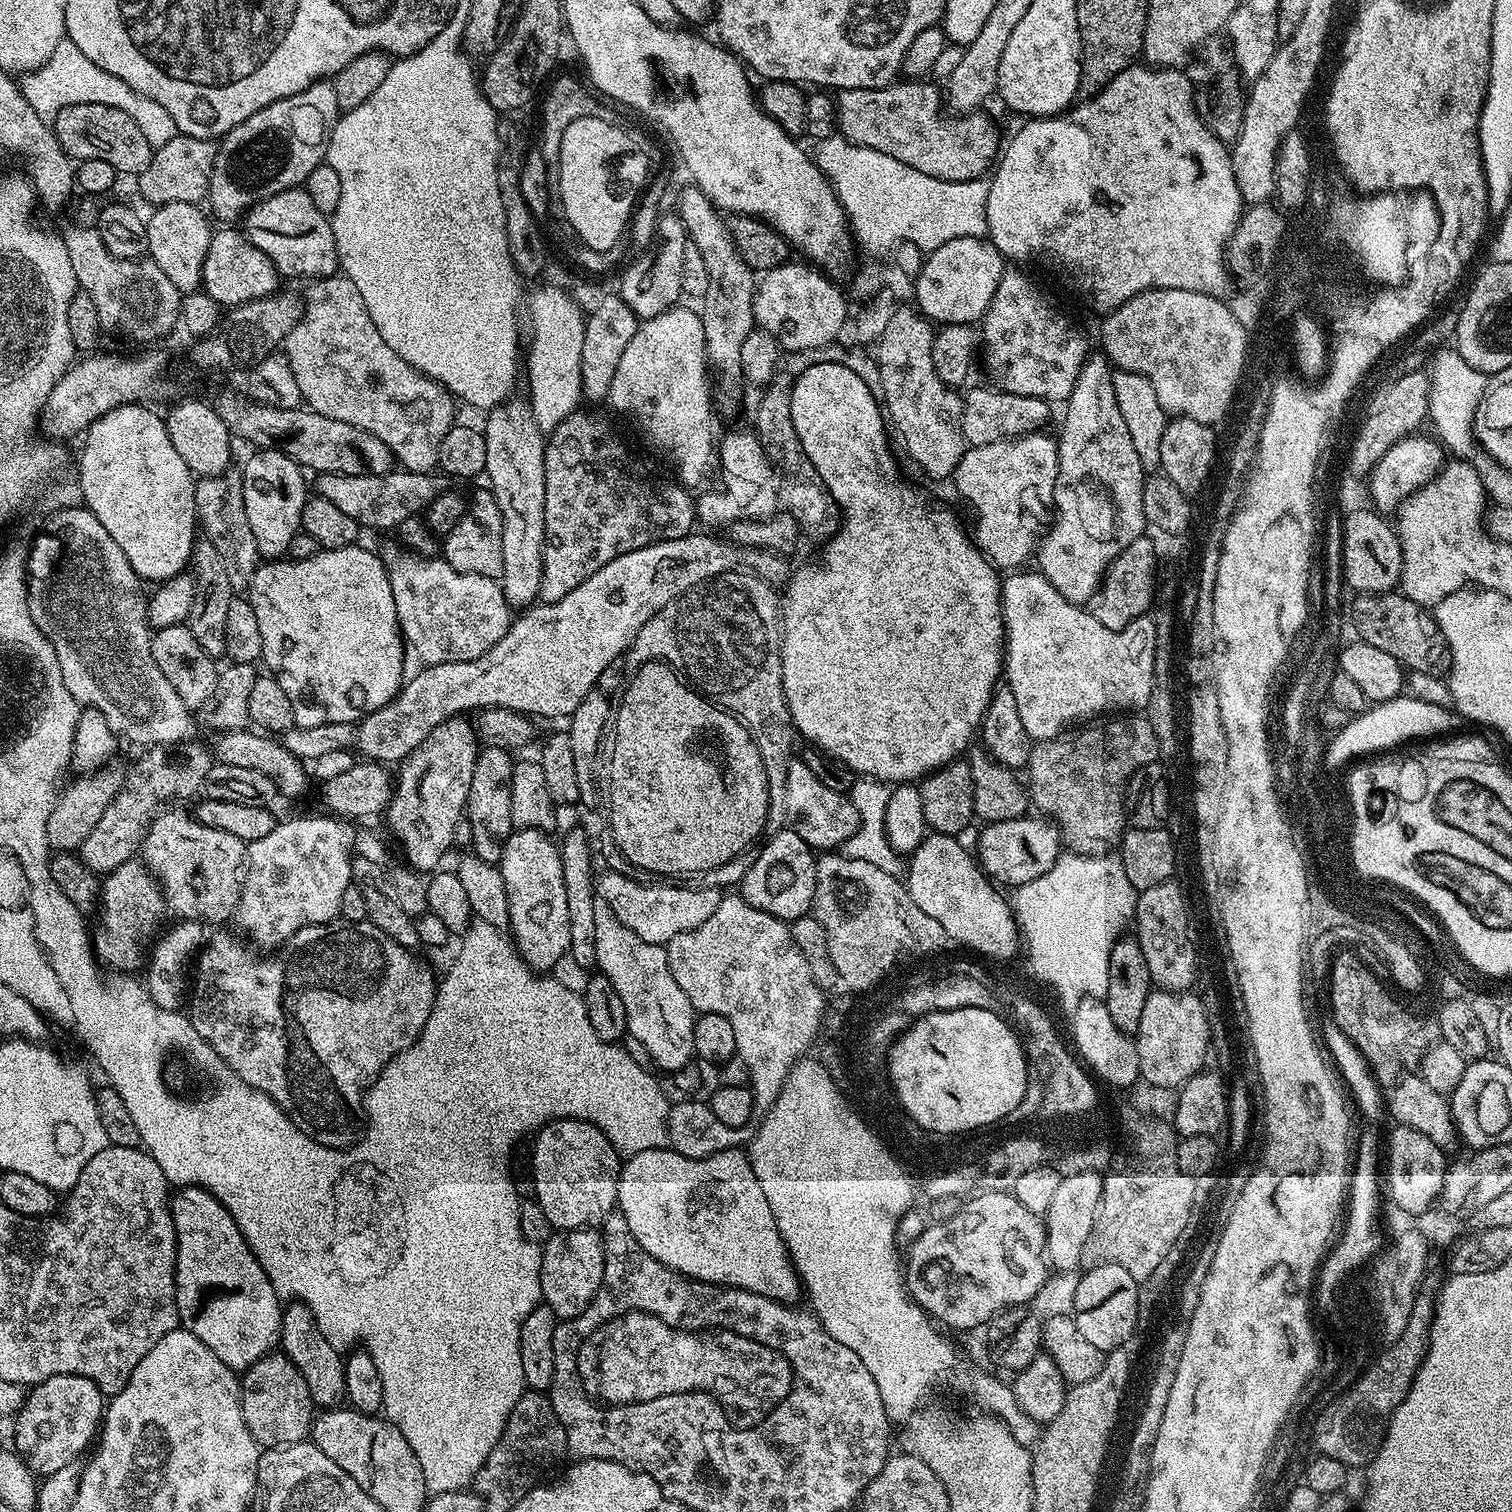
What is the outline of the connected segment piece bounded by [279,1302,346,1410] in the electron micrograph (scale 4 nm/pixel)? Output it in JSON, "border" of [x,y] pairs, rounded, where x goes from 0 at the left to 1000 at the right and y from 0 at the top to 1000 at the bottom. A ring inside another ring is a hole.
{"border":[[[193,861],[187,866],[185,874],[185,891],[188,897],[197,903],[200,911],[202,911],[202,917],[205,919],[205,925],[210,932],[216,933],[226,931],[229,926],[229,909],[228,908],[228,897],[226,892],[218,890],[210,880],[206,867],[202,862]]]}

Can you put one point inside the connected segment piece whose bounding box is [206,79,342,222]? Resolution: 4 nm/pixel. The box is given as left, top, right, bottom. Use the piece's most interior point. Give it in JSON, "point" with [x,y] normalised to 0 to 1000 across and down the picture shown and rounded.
{"point":[181,99]}

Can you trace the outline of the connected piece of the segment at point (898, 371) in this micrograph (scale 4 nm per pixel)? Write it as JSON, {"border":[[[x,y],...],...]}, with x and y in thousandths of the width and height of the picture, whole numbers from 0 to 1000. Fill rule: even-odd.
{"border":[[[595,202],[589,210],[578,232],[579,243],[582,245],[581,259],[587,277],[593,280],[598,290],[598,296],[606,304],[606,308],[612,314],[624,317],[632,313],[639,298],[636,284],[638,263],[632,256],[624,254],[623,250],[620,250],[616,233],[618,223],[617,212],[605,203]]]}

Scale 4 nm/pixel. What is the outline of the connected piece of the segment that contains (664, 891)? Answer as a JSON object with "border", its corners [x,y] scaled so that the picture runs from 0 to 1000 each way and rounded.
{"border":[[[404,575],[397,576],[396,579],[396,593],[406,602],[406,604],[413,612],[417,612],[425,623],[442,625],[446,618],[459,615],[475,602],[478,595],[477,591],[472,587],[458,586],[458,587],[446,587],[444,583],[431,583],[425,585],[420,582],[420,579],[409,577]]]}

